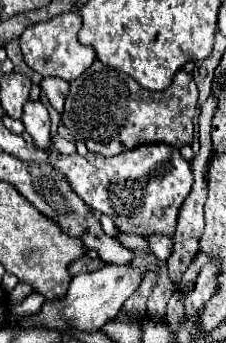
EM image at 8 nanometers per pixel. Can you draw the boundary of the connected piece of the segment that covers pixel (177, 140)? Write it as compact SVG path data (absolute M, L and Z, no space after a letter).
M96 59L84 71L84 75L70 81L70 93L66 95L62 123L68 127L74 141L84 141L88 151L106 157L114 157L146 143L166 143L180 149L182 145L192 143L196 101L196 83L184 69L174 75L168 89L148 91L124 71L112 69Z

